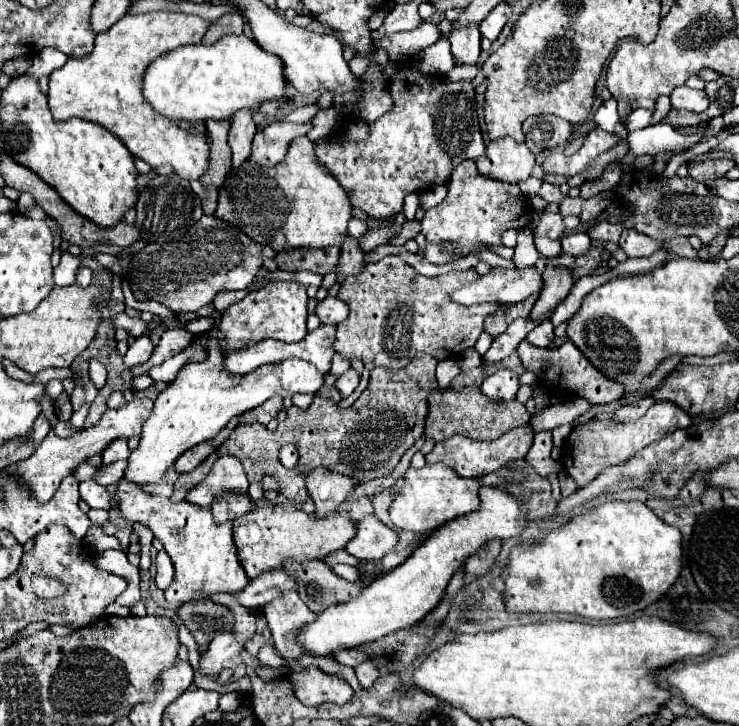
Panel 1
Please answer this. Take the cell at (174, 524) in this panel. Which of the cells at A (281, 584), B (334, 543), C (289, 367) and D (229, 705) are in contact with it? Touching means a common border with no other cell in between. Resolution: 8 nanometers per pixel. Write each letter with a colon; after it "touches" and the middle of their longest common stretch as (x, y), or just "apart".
A: touches (244, 587)
B: touches (237, 552)
C: touches (133, 482)
D: apart

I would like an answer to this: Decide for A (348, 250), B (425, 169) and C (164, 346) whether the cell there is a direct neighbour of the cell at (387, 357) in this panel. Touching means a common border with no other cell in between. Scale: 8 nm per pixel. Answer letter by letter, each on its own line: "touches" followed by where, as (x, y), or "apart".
A: touches (351, 274)
B: apart
C: apart

